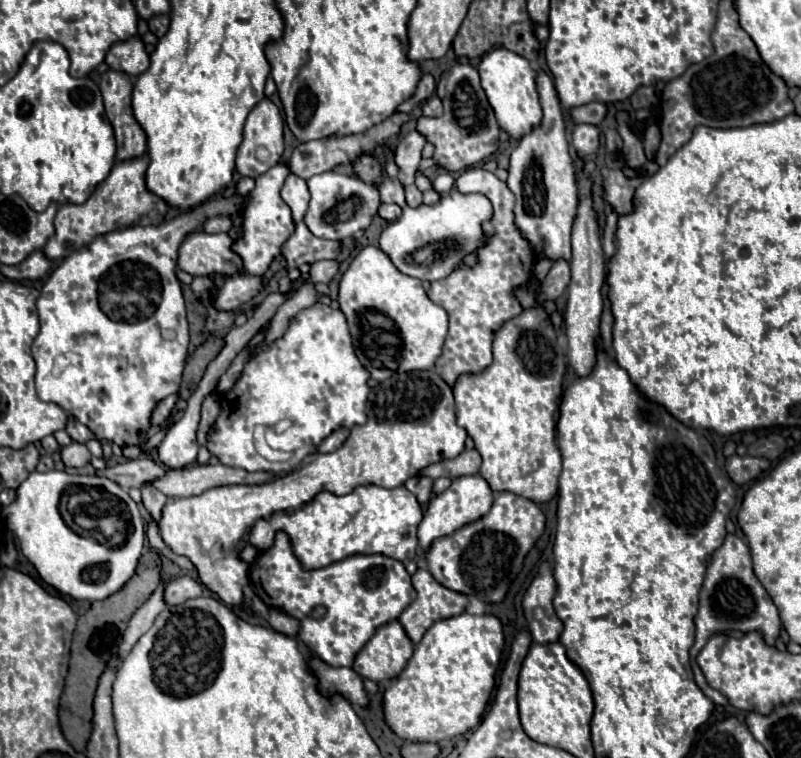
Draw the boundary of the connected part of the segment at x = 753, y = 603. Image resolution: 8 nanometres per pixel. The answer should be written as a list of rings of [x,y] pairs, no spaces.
[[[729,534],[725,542],[713,552],[711,564],[707,566],[705,582],[699,592],[699,612],[693,622],[695,622],[695,641],[690,649],[690,666],[694,680],[698,686],[701,686],[701,690],[713,700],[714,704],[725,705],[727,699],[707,686],[705,677],[696,661],[697,655],[705,642],[709,640],[709,636],[727,632],[727,630],[737,630],[743,634],[759,632],[763,636],[763,642],[769,646],[775,646],[775,642],[781,636],[781,620],[779,620],[777,606],[773,604],[767,590],[761,586],[761,582],[753,574],[751,552],[749,552],[749,546],[741,538]]]

